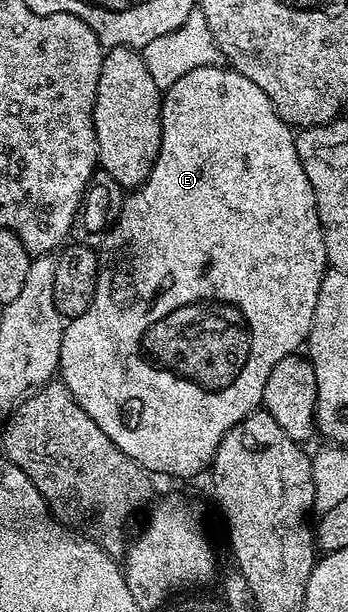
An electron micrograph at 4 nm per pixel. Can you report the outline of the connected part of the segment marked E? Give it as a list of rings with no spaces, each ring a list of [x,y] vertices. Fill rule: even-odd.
[[[220,64],[187,71],[183,79],[175,79],[173,86],[164,90],[161,146],[155,167],[149,178],[122,200],[117,220],[109,226],[101,243],[95,299],[91,299],[91,307],[87,307],[83,315],[72,318],[62,331],[59,379],[69,388],[79,407],[99,423],[103,435],[151,475],[193,477],[204,469],[206,472],[212,466],[213,456],[227,431],[262,408],[264,387],[275,363],[289,353],[298,352],[309,339],[315,299],[319,299],[319,283],[327,262],[315,191],[311,191],[307,171],[303,171],[303,163],[299,163],[294,130],[277,114],[271,99],[267,99],[247,75]]]

